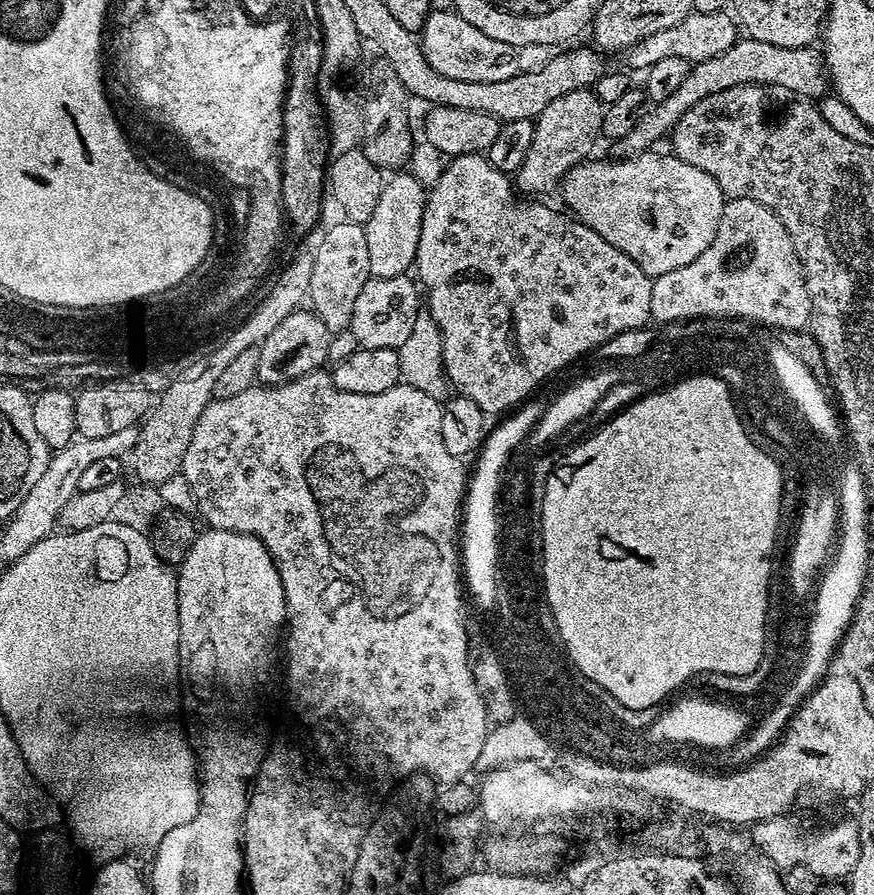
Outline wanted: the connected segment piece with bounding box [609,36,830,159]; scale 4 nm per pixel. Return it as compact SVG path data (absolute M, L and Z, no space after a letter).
M749 36L737 39L736 44L730 50L726 50L725 54L693 65L685 81L668 98L651 103L639 116L637 125L630 130L630 133L609 145L611 152L609 155L613 159L640 156L641 153L653 149L663 135L664 137L669 135L681 120L682 114L710 94L730 90L733 86L752 84L763 88L769 86L768 84L774 84L794 93L794 96L818 100L818 97L829 89L830 77L824 64L823 53L817 47L775 46L770 42L759 42Z

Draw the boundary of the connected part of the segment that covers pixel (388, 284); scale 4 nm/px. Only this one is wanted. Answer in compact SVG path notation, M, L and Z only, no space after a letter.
M405 274L394 278L373 276L366 282L366 286L362 286L362 291L358 294L350 330L354 338L358 338L361 348L398 350L410 335L414 322L418 322L418 314L421 311L422 292L411 275Z

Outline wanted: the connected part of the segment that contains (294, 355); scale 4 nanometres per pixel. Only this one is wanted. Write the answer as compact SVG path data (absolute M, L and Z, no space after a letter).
M297 310L286 314L286 318L282 318L282 322L278 322L278 326L270 334L266 334L264 341L258 346L260 357L257 381L264 386L275 386L300 378L307 372L323 369L329 363L331 341L331 330L326 326L326 322L322 322L322 318L318 318L316 312Z

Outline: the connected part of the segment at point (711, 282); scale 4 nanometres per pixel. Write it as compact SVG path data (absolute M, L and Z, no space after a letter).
M750 198L725 199L722 218L710 246L706 246L706 250L702 250L694 262L653 279L650 310L652 320L660 320L661 325L701 318L739 318L770 329L804 330L812 319L812 303L804 281L804 267L800 265L786 226L782 226L769 208Z

